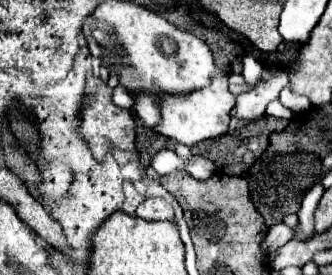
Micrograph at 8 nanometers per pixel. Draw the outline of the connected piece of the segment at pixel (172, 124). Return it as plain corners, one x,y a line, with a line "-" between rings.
218,70
212,76
212,82
200,90
192,90
188,94
162,94
158,98
160,102
160,112
162,112
162,120
154,126
156,132
160,132
162,136
168,136
180,144
192,146
198,144
202,140
208,138
218,138
222,134
226,134
228,124
230,124
230,110
234,106
234,96
228,90
228,74

